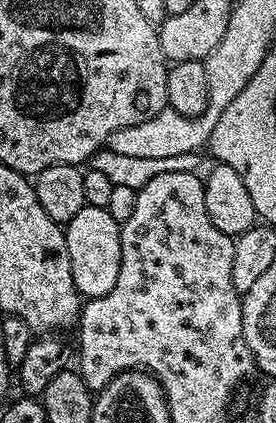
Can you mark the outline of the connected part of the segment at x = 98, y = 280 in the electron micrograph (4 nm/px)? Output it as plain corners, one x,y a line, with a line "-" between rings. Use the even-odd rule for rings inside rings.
84,205
73,219
67,222
67,250
69,251
69,267
73,271
73,283
77,287
80,298
90,299
104,297
113,291
117,283
117,275
121,275
121,226
109,211
101,207

